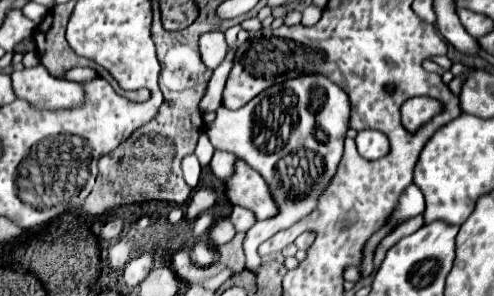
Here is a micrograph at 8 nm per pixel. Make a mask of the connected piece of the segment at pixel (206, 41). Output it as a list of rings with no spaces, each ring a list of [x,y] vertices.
[[[208,32],[203,34],[199,39],[199,49],[202,62],[208,68],[212,68],[212,70],[218,68],[220,62],[224,60],[224,56],[226,56],[226,50],[228,50],[224,32]]]

